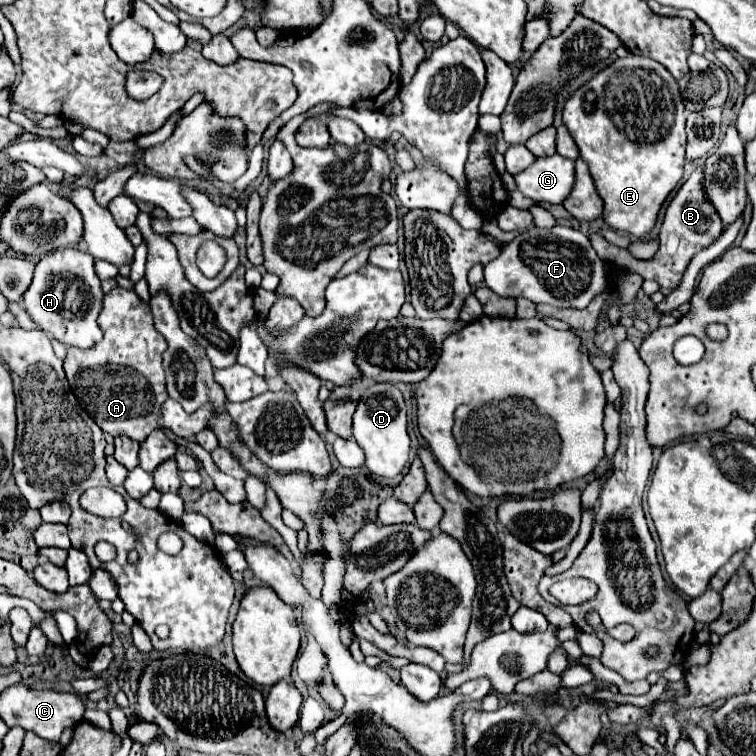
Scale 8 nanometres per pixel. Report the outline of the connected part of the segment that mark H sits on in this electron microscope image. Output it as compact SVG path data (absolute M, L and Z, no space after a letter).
M77 248L53 250L45 254L37 268L31 286L23 294L25 310L31 320L45 332L51 334L53 340L87 350L101 342L101 328L97 316L103 308L103 290L101 280L93 268L93 256L81 252Z

